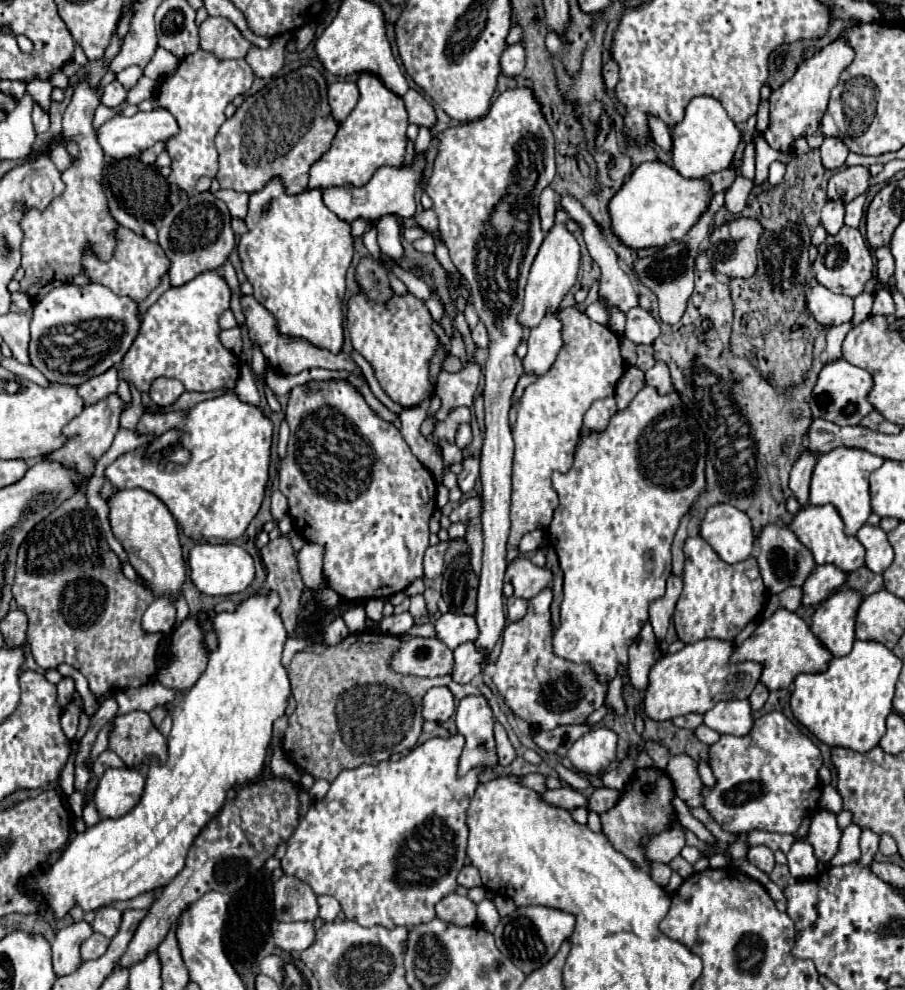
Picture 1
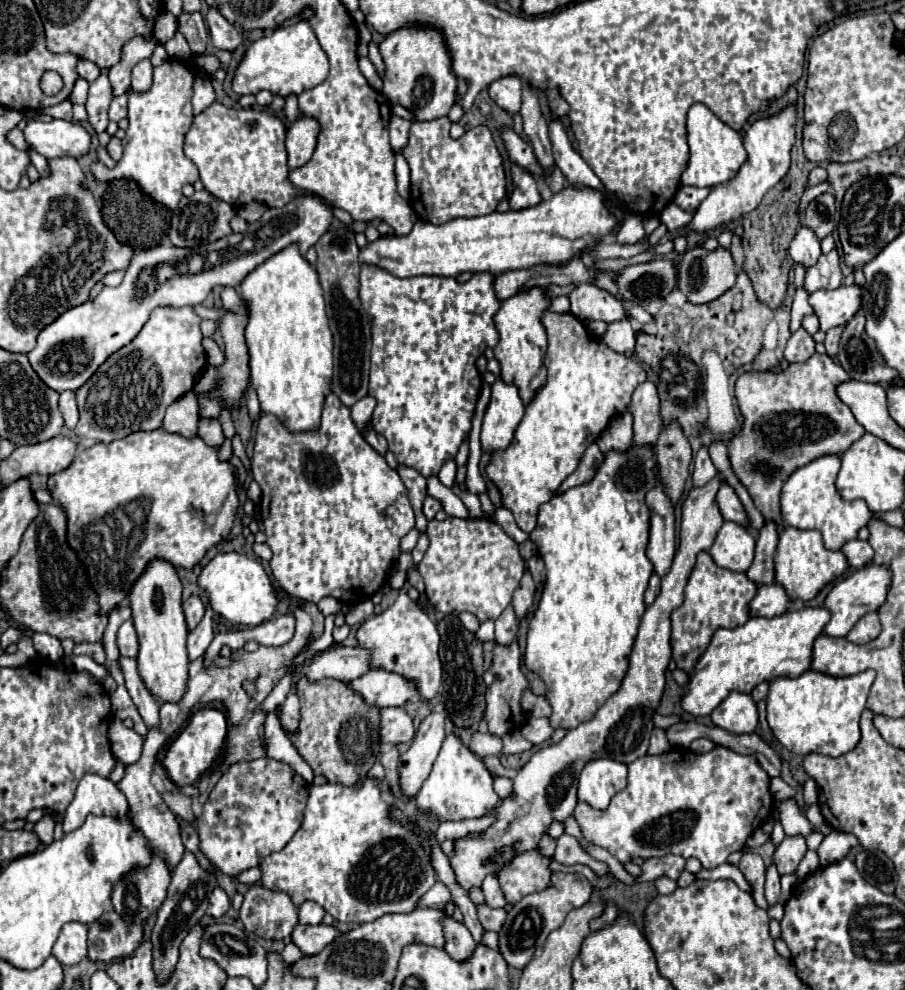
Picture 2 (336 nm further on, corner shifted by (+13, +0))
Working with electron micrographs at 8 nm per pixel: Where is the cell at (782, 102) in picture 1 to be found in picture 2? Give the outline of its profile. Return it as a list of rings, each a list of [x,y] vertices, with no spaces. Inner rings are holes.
[[[786,107],[778,115],[756,121],[744,135],[744,147],[748,151],[748,161],[740,167],[738,175],[726,185],[718,185],[700,203],[692,221],[684,227],[684,233],[708,233],[712,229],[724,227],[730,221],[754,211],[768,189],[772,189],[790,169],[790,149],[796,137],[796,107]]]

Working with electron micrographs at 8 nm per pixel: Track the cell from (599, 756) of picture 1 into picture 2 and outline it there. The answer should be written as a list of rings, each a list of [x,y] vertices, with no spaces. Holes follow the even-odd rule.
[[[596,759],[584,767],[578,781],[578,801],[606,809],[610,799],[626,787],[628,767],[614,759]]]

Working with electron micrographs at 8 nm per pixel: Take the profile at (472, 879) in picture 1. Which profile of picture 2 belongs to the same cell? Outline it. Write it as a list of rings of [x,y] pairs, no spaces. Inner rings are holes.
[[[478,905],[478,919],[486,931],[500,931],[506,921],[504,909],[490,909],[488,905]]]

